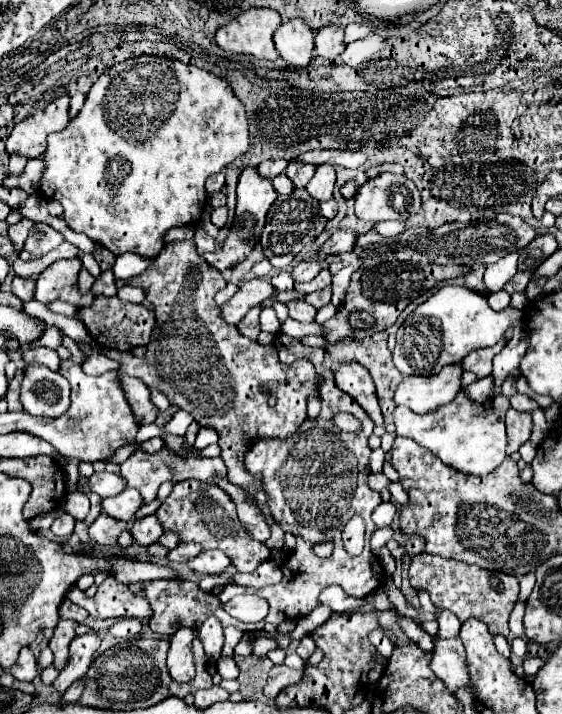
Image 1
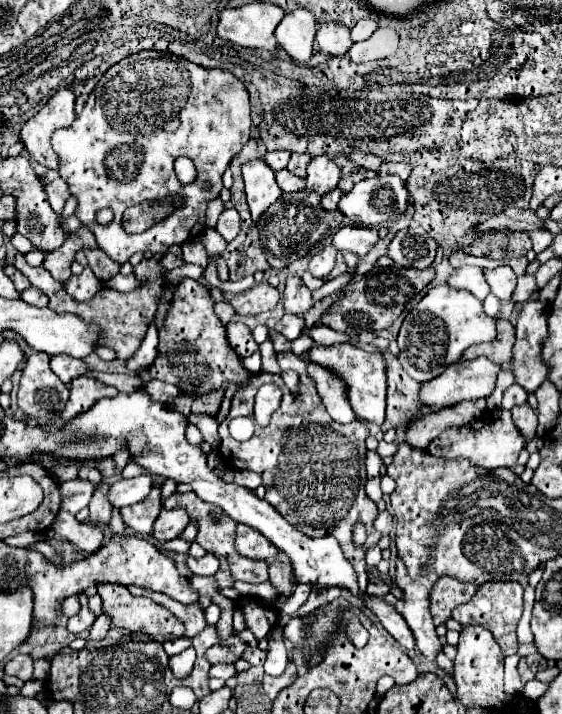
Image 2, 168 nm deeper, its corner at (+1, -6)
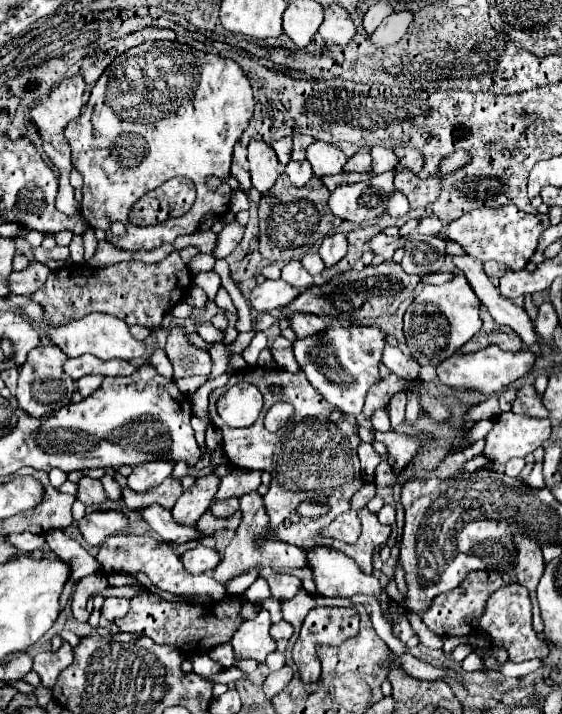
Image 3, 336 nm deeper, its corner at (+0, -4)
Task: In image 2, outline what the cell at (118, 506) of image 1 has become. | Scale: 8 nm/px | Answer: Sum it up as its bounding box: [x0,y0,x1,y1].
[120,489,160,535]

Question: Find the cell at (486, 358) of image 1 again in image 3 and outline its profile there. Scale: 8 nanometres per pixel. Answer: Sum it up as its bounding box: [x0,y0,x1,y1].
[461,307,523,353]

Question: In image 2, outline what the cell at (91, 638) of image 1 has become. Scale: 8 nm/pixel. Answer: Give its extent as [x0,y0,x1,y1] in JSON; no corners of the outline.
[86,613,110,645]

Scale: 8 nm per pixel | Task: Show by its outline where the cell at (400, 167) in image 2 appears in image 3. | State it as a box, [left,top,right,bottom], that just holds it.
[393,147,423,173]

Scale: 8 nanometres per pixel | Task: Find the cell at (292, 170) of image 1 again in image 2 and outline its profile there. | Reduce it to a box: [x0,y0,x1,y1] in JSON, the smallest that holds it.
[286,155,312,179]

